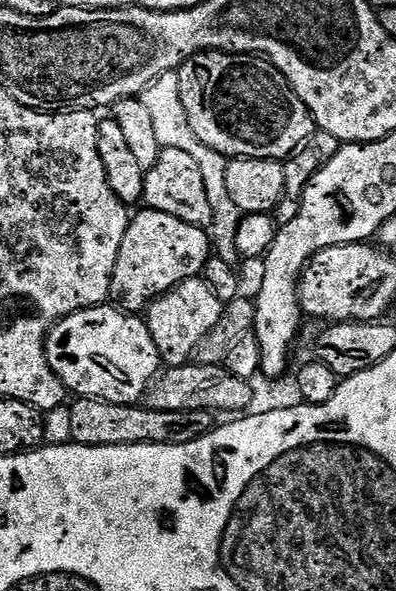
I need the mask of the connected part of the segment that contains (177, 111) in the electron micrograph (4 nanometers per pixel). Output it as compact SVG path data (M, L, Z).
M170 72L154 80L148 88L141 93L143 105L147 113L153 118L153 126L157 130L157 142L160 149L172 148L189 154L197 167L201 169L201 179L205 182L205 194L209 198L209 210L213 210L209 235L214 255L220 256L225 262L238 265L241 257L235 250L235 239L239 223L244 218L244 213L239 211L233 200L229 198L229 190L225 187L225 170L228 157L215 152L189 126L189 118L185 114L185 106L181 106L181 86L179 85L178 72Z

